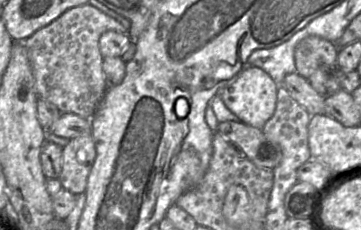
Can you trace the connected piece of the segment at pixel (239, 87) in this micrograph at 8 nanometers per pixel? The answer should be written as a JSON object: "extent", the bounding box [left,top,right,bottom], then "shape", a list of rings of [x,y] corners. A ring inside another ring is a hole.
{"extent":[219,65,278,129],"shape":[[[247,65],[219,95],[242,123],[262,129],[275,112],[278,89],[264,70]]]}

